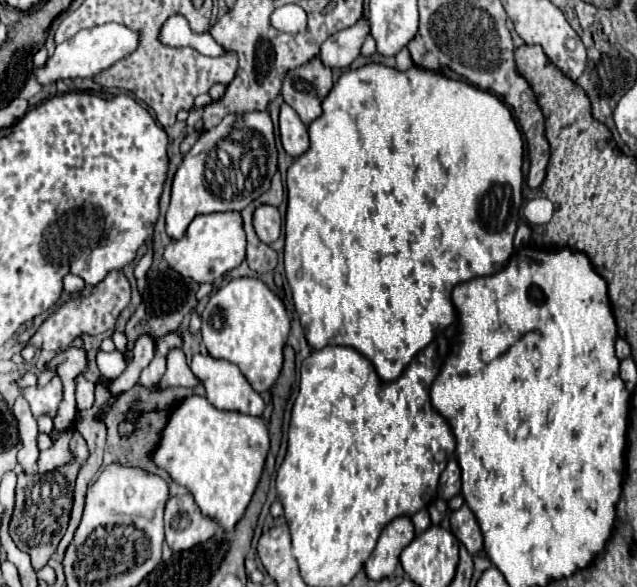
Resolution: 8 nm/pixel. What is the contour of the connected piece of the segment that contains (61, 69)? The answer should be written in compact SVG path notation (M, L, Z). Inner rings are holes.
M105 23L105 25L97 25L91 29L83 29L77 35L73 35L71 39L59 43L55 47L55 53L47 59L47 63L43 67L35 67L35 79L41 85L51 85L57 79L75 79L75 77L93 77L99 71L111 67L113 63L117 63L117 59L123 59L125 55L129 55L139 43L139 35L119 23Z

